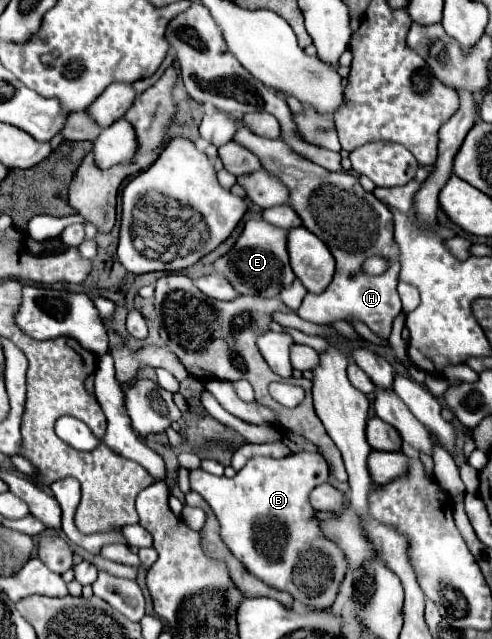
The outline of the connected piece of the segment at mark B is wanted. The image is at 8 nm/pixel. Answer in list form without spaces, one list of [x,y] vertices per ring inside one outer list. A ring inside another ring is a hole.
[[[295,452],[281,460],[251,458],[233,478],[213,476],[201,468],[191,470],[191,490],[199,492],[211,506],[219,522],[221,540],[243,564],[243,568],[255,578],[261,578],[267,586],[289,592],[295,600],[301,600],[305,606],[315,610],[327,610],[333,604],[337,586],[341,584],[341,574],[345,572],[345,558],[341,558],[341,550],[337,550],[337,546],[333,546],[333,542],[321,534],[319,522],[309,506],[309,492],[327,482],[327,472],[327,464],[317,452]]]

